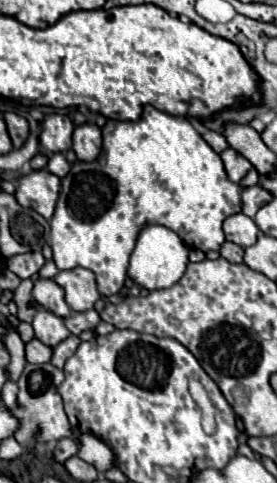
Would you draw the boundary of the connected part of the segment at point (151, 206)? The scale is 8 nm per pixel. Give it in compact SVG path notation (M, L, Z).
M146 106L144 108L144 114L140 120L136 122L116 122L116 120L108 120L106 126L102 128L102 136L104 136L104 146L102 146L102 152L98 156L98 160L94 162L74 162L68 176L62 178L62 190L60 190L60 198L58 198L58 204L56 204L56 212L50 220L50 226L52 226L52 232L50 232L50 244L52 244L52 252L54 252L54 262L58 266L58 270L72 270L76 266L82 266L82 268L88 268L96 274L96 284L98 284L98 292L102 296L112 296L112 294L118 294L120 288L124 286L124 280L126 280L126 268L128 268L128 258L130 258L130 252L134 248L134 242L136 242L136 236L140 232L140 228L148 222L152 224L162 224L170 230L174 230L182 242L188 246L188 248L198 248L202 252L210 252L210 250L220 250L220 246L224 244L224 232L222 232L222 224L228 216L234 216L234 214L240 214L242 212L242 200L240 200L240 186L230 182L228 176L226 176L226 170L224 170L224 164L222 164L222 158L206 144L206 140L194 130L194 126L186 120L186 118L176 118L176 116L170 116L170 114L164 114L160 110L156 110L154 106Z

